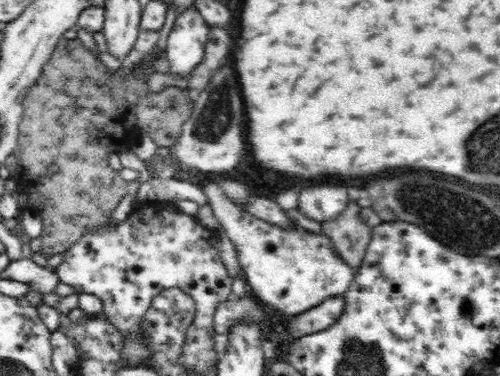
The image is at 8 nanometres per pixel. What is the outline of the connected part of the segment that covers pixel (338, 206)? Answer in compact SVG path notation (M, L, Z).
M319 184L304 186L298 195L298 209L307 218L317 222L337 218L350 202L345 186L335 184Z

